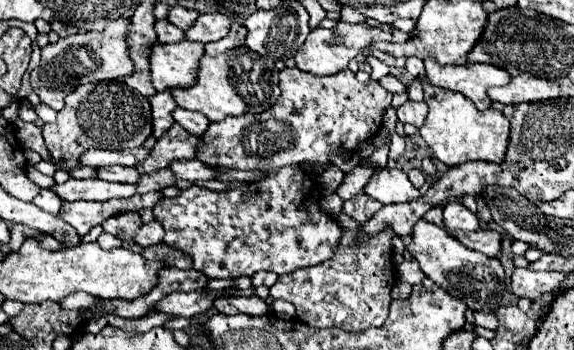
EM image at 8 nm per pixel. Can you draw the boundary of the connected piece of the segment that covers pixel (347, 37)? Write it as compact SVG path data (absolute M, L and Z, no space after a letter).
M338 23L334 29L316 29L308 35L306 43L302 43L302 47L298 49L298 53L294 55L296 59L296 67L302 69L302 71L310 71L314 75L334 75L342 69L348 67L348 63L360 53L360 51L370 51L374 57L380 57L382 55L382 61L386 63L392 63L394 67L400 65L398 59L386 55L386 53L380 53L378 49L372 47L372 27L368 23L356 23L356 25L350 25L350 23Z

